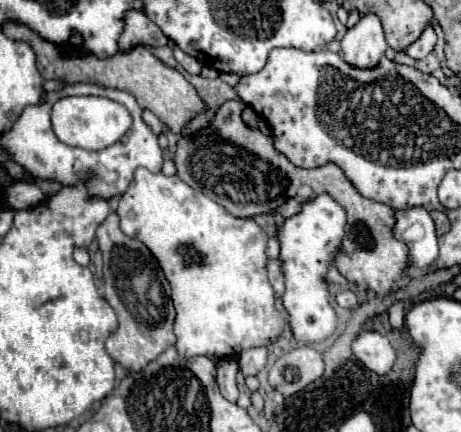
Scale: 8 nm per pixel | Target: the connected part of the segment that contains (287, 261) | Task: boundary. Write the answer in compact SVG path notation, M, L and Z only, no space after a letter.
M327 193L317 195L313 201L303 203L303 211L285 221L279 231L283 273L285 273L285 295L283 305L291 317L291 329L297 341L317 343L327 339L337 327L337 313L329 301L325 283L327 265L333 263L333 255L341 247L345 227L345 211Z

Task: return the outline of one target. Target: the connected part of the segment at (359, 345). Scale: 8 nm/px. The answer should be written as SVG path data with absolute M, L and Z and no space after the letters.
M361 331L355 337L351 351L367 369L373 369L377 375L385 375L395 361L395 351L391 343L377 331Z

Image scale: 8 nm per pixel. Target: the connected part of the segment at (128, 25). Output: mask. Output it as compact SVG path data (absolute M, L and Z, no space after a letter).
M129 9L129 13L125 13L125 29L119 37L119 49L127 51L135 45L163 47L167 45L167 37L145 13Z

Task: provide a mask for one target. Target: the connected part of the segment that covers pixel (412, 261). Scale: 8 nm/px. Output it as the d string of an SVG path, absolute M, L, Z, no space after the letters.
M423 207L413 209L397 209L393 211L395 225L393 235L403 241L409 247L409 269L411 267L429 267L437 261L439 245L437 245L437 233L435 223Z

